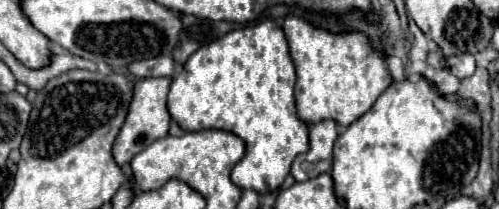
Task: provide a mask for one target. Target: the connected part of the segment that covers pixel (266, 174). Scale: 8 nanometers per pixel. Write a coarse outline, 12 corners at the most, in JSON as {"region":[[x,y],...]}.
{"region":[[272,17],[200,47],[172,79],[186,131],[246,141],[232,181],[276,191],[308,125]]}

